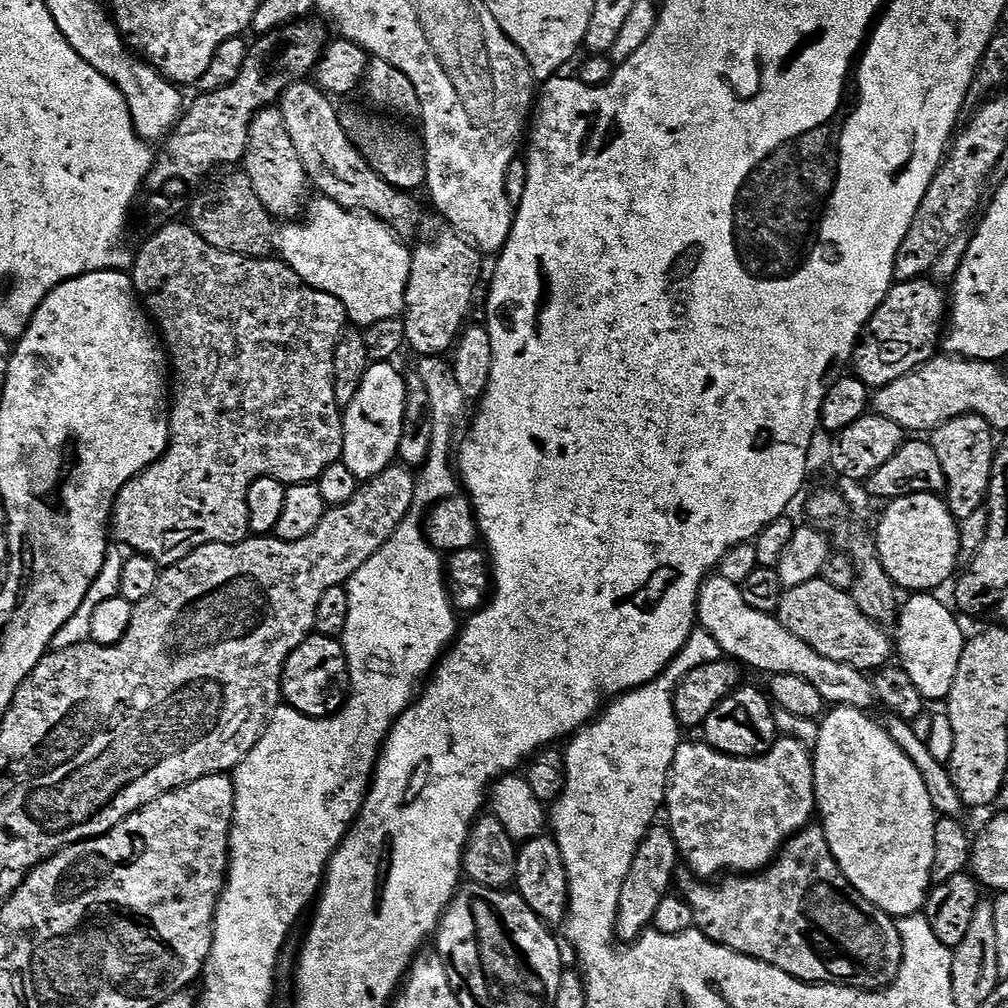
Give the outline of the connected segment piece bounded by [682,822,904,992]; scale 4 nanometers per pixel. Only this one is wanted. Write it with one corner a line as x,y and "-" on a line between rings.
813,822
807,828
797,832
795,836
791,836
787,844
780,849
776,859
767,868
755,874
732,874
716,883
696,883
700,884
692,884
688,889
683,889
682,895
685,900
690,902
690,906
694,910
695,927
699,928
702,934
706,934
706,938
710,938
715,944
726,946
738,954
774,966
778,970
790,974
796,980
805,980
807,984
844,984
847,988
862,988
866,992
878,992
895,982
896,975
900,973
904,957
904,939
900,937
899,923
893,917
887,916
881,908
875,908
869,900
862,898
862,894
858,894
858,890
854,890
854,886
850,886
850,882
846,878
846,874
842,874
834,854
830,854
830,842
826,842
826,834
819,823

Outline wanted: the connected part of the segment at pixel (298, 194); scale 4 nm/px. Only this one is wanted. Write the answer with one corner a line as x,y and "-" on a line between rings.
279,107
263,108
250,126
250,142
247,143
247,154
242,161
243,171
251,178
252,184
264,208
280,220
297,219
305,211
310,193
310,181
298,156
298,150
290,139
285,128

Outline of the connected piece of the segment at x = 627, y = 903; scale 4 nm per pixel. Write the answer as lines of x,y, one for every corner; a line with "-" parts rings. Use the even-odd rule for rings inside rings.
653,826
645,836
641,836
640,845
630,862
630,870
622,882
622,890
618,898
618,914
616,915
616,938
620,942
634,942
642,933
649,931
654,913
662,898
669,895
672,875
676,872
676,863
681,863
680,849
672,836
671,828

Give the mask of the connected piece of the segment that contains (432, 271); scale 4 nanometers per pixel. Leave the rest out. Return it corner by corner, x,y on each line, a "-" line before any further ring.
447,231
438,233
433,244
420,244
411,249
412,265
402,319
406,326
406,345
420,358
444,356
453,351
466,327
468,311
476,296
476,283
480,280
480,249
459,232

